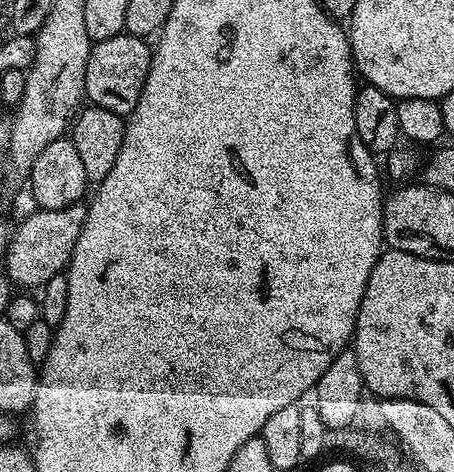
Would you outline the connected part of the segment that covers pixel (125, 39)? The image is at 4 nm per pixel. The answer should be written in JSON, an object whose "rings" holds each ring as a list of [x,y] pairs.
{"rings":[[[127,33],[95,40],[86,61],[84,93],[87,102],[93,107],[110,109],[110,113],[121,117],[131,115],[134,105],[138,105],[138,97],[142,97],[142,85],[146,85],[152,52],[148,39]]]}

